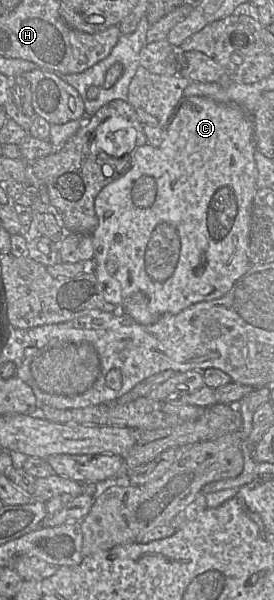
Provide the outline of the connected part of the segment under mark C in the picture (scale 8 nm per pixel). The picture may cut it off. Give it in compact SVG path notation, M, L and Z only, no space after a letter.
M183 96L180 101L177 103L174 108L171 117L168 123L162 127L163 130L163 141L159 147L154 147L149 143L145 145L139 146L135 149L135 155L133 157L133 165L132 167L120 178L114 180L113 182L106 185L96 196L95 198L95 211L99 220L99 224L96 230L92 234L93 246L94 246L94 262L97 264L95 274L100 283L105 284L105 280L110 277L115 278L119 281L122 290L122 310L125 314L129 315L133 318L137 323L143 325L150 325L155 323L160 317L165 314L178 314L189 306L203 302L218 299L224 296L233 286L236 280L238 280L249 268L251 265L249 257L248 257L248 246L249 246L249 235L250 235L250 221L251 221L251 211L252 211L252 203L254 196L257 191L257 176L258 170L257 165L254 158L254 152L256 150L255 144L255 128L254 121L250 114L246 113L240 106L235 103L222 103L217 102L212 99L201 97L201 96Z

